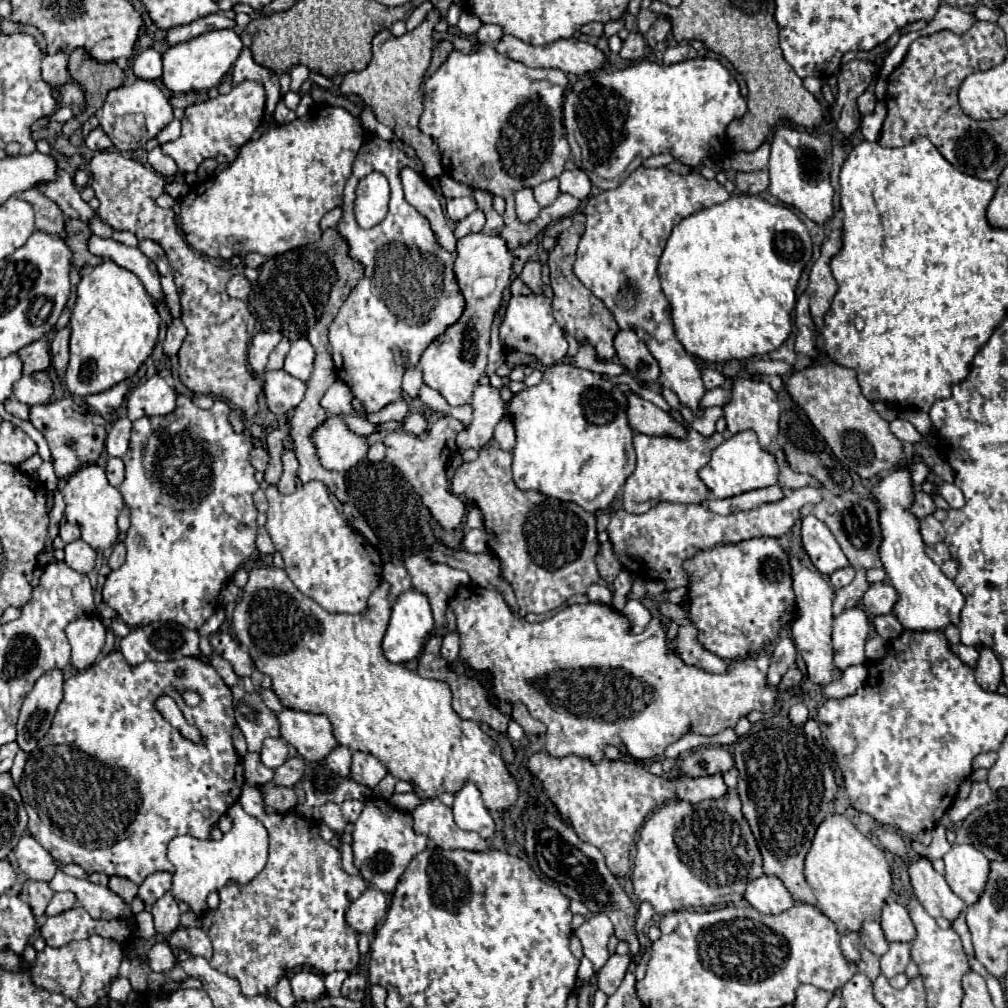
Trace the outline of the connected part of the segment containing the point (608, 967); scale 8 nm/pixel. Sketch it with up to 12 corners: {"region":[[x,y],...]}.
{"region":[[612,954],[596,974],[598,988],[614,994],[630,956]]}

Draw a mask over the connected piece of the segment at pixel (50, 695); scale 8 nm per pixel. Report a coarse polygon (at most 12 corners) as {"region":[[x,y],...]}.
{"region":[[50,670],[28,692],[18,746],[30,754],[62,702],[62,672]]}

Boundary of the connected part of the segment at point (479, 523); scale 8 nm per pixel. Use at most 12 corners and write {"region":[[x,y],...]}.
{"region":[[470,508],[466,514],[466,528],[484,528],[482,512]]}

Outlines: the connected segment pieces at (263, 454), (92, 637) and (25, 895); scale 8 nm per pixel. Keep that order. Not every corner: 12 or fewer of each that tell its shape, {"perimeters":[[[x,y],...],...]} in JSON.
{"perimeters":[[[262,446],[250,452],[250,464],[264,472],[268,452]],[[80,618],[66,626],[70,664],[86,670],[104,648],[100,618]],[[26,880],[20,898],[42,920],[54,892],[46,882]]]}

